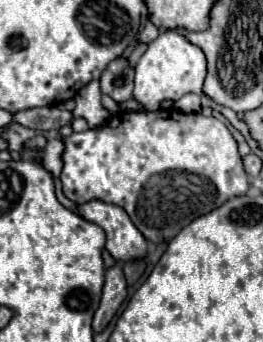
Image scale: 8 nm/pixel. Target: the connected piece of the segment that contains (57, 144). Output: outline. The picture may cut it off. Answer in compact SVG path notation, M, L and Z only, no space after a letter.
M53 139L45 147L45 157L43 157L43 167L57 179L61 175L61 141Z

